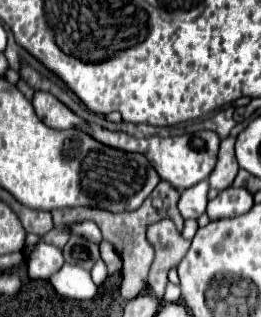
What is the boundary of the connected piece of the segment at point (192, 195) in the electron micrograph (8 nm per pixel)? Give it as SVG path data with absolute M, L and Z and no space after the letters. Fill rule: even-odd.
M200 181L198 185L182 191L180 201L178 201L178 209L184 219L198 219L206 211L208 189L210 189L208 181Z

